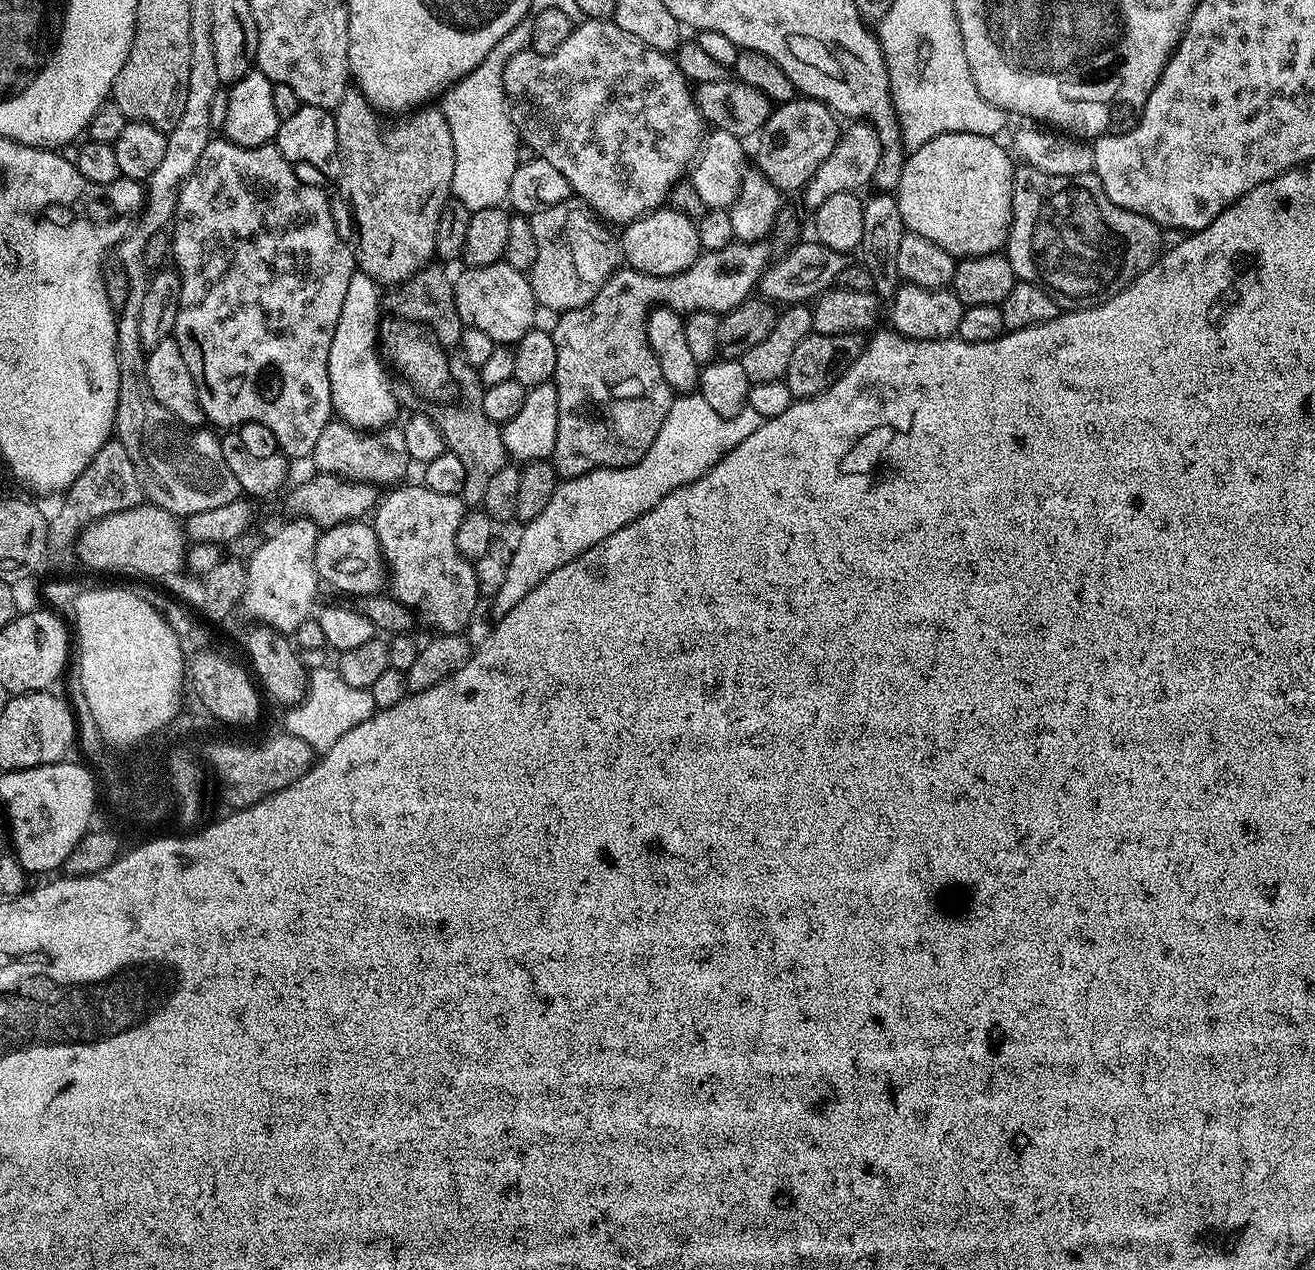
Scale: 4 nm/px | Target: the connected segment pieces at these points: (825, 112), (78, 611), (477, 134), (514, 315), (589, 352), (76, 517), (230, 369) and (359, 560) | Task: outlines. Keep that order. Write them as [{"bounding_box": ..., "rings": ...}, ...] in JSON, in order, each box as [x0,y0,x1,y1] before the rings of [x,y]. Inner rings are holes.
[{"bounding_box":[755,98,842,193],"rings":[[[797,98],[777,104],[773,107],[768,121],[758,133],[756,144],[755,167],[759,168],[781,193],[799,193],[806,182],[830,158],[836,143],[840,141],[842,124],[839,124],[837,113],[828,108],[821,100]]]},{"bounding_box":[74,588,186,744],"rings":[[[92,588],[81,591],[76,599],[74,622],[76,622],[76,632],[74,628],[74,640],[80,643],[80,669],[78,675],[81,678],[82,688],[85,690],[87,705],[97,722],[97,726],[103,737],[116,744],[132,744],[143,741],[145,737],[159,728],[165,728],[167,724],[177,719],[176,711],[180,708],[180,687],[186,684],[186,657],[179,648],[178,638],[174,630],[165,620],[163,611],[159,607],[155,608],[148,600],[143,600],[136,592],[131,592],[128,588]]]},{"bounding_box":[442,16,532,213],"rings":[[[527,16],[486,54],[486,58],[482,58],[474,71],[453,84],[442,96],[442,111],[450,126],[450,138],[454,138],[451,195],[462,201],[472,213],[499,208],[508,198],[520,144],[516,128],[508,116],[502,74],[510,58],[529,47],[531,29],[532,19]]]},{"bounding_box":[454,264,538,346],"rings":[[[491,264],[481,268],[468,268],[454,280],[456,309],[464,328],[482,330],[497,346],[514,346],[537,323],[538,305],[534,298],[532,281],[514,266]]]},{"bounding_box":[550,239,774,480],"rings":[[[767,239],[734,242],[722,250],[701,251],[700,257],[686,270],[673,276],[651,276],[624,266],[613,271],[607,282],[584,308],[563,313],[550,328],[554,350],[558,350],[558,366],[554,383],[558,390],[558,442],[550,457],[557,477],[569,480],[596,468],[625,468],[636,464],[654,446],[662,422],[670,410],[674,393],[662,378],[662,370],[652,359],[652,351],[644,333],[649,311],[657,306],[671,306],[681,314],[714,312],[723,314],[744,303],[757,291],[760,275],[768,267],[774,253]]]},{"bounding_box":[50,438,146,541],"rings":[[[115,438],[107,440],[98,450],[98,454],[94,454],[90,466],[82,470],[80,477],[67,489],[64,498],[64,505],[61,506],[56,521],[51,521],[50,528],[55,535],[57,532],[62,539],[69,539],[68,541],[71,541],[85,524],[91,524],[93,520],[106,514],[114,514],[118,510],[133,508],[146,500],[138,470],[134,470],[134,462],[130,462],[126,446],[122,446],[122,442]]]},{"bounding_box":[170,138,358,457],"rings":[[[226,138],[209,140],[202,158],[194,166],[190,178],[180,188],[180,197],[176,203],[175,224],[170,232],[172,242],[171,259],[175,271],[180,273],[180,313],[176,319],[174,339],[198,390],[198,402],[209,421],[221,424],[221,429],[232,430],[236,424],[261,424],[272,431],[276,444],[285,457],[311,457],[318,437],[333,419],[332,395],[330,394],[330,342],[334,342],[334,330],[338,326],[338,314],[342,314],[342,301],[346,298],[346,289],[350,278],[358,265],[354,248],[340,237],[336,229],[336,220],[332,217],[332,208],[328,205],[328,196],[312,184],[303,184],[296,177],[297,169],[288,163],[286,157],[276,149],[275,143],[263,144],[257,148],[243,148]]]},{"bounding_box":[314,519,386,598],"rings":[[[352,519],[325,528],[316,540],[314,549],[317,577],[340,592],[349,592],[352,598],[379,593],[386,584],[386,565],[384,555],[380,553],[376,529],[371,523],[366,523],[363,519]]]}]

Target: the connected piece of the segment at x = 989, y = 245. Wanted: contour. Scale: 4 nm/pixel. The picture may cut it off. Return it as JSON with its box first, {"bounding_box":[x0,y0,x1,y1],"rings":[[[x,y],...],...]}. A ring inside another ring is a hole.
{"bounding_box":[894,132,1014,258],"rings":[[[955,132],[930,138],[926,146],[911,153],[894,193],[905,229],[930,238],[957,258],[999,253],[1012,223],[1014,171],[1013,157],[1000,142],[982,134]]]}

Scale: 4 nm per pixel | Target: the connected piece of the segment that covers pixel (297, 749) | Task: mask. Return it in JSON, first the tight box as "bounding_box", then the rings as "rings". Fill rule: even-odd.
{"bounding_box":[208,738,314,810],"rings":[[[252,738],[248,744],[212,744],[208,748],[208,764],[216,775],[220,796],[232,810],[249,808],[270,793],[285,789],[308,772],[314,762],[314,751],[304,740]]]}

